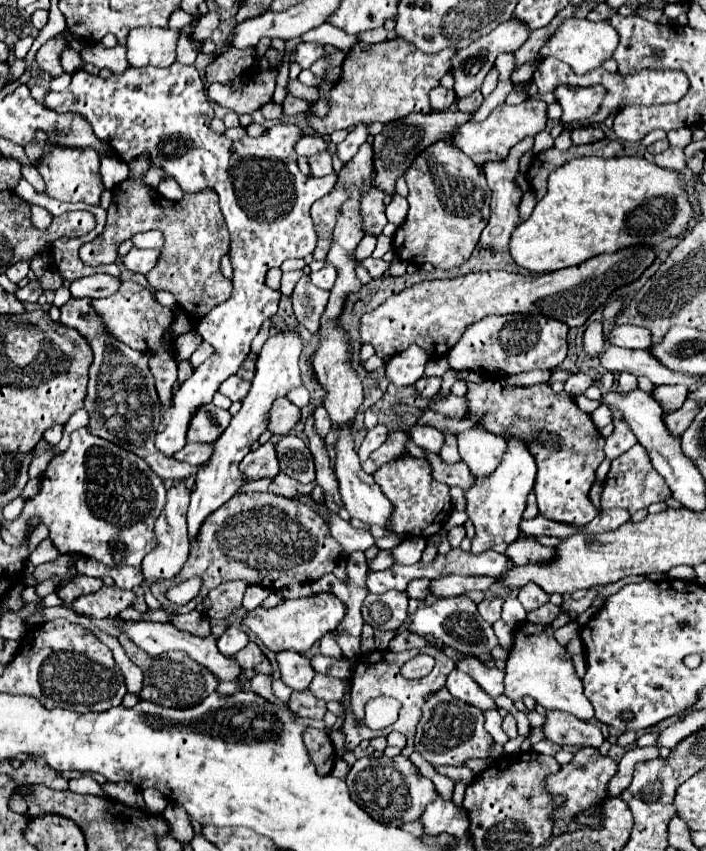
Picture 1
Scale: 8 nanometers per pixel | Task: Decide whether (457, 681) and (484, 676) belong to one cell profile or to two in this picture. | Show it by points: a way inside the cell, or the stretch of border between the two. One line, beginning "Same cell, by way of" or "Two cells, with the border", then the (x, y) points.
Two cells, with the border (455, 668), (458, 668), (460, 671), (463, 671), (464, 673), (467, 673), (467, 676), (470, 676), (488, 695), (490, 695), (490, 697), (494, 698)

